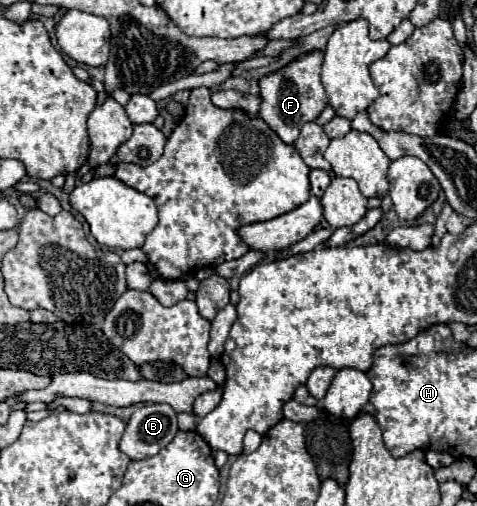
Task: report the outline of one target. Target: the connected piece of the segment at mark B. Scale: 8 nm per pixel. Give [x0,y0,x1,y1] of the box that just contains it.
[120,404,176,460]

